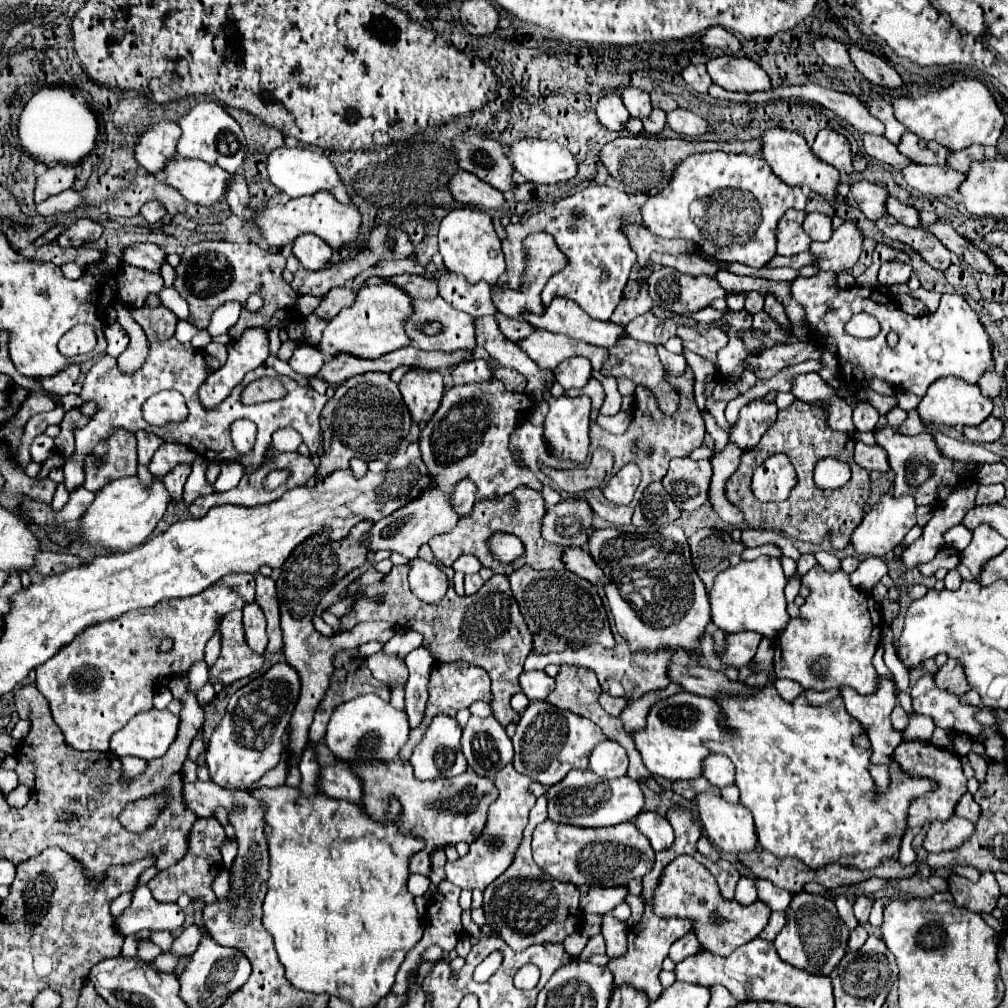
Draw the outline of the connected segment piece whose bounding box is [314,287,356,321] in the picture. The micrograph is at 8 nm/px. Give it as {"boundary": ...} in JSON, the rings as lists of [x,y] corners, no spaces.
{"boundary":[[[348,287],[330,289],[330,291],[322,297],[322,301],[320,301],[320,305],[316,307],[314,315],[320,317],[320,319],[324,319],[324,321],[330,321],[330,319],[336,317],[336,313],[340,313],[340,309],[354,305],[354,299],[356,299],[356,295],[354,295],[352,289],[348,289]]]}

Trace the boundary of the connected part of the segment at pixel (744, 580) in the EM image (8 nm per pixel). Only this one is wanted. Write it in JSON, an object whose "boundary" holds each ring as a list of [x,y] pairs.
{"boundary":[[[758,557],[754,561],[740,561],[736,567],[728,567],[718,573],[710,591],[712,623],[726,633],[756,631],[770,639],[778,637],[788,625],[784,587],[788,579],[776,557]]]}

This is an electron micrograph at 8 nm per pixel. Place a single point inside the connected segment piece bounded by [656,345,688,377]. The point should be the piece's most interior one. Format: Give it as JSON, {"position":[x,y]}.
{"position":[675,365]}

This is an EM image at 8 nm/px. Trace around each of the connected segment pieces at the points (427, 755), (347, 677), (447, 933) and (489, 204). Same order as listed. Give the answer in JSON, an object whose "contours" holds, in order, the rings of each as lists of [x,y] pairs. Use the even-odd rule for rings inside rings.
{"contours":[[[[446,715],[434,717],[422,743],[414,749],[410,765],[420,781],[448,779],[466,771],[466,757],[460,749],[460,725]]],[[[357,648],[346,653],[338,653],[338,657],[334,659],[334,667],[336,667],[336,673],[332,677],[330,689],[324,695],[324,701],[320,701],[314,721],[310,725],[310,741],[316,741],[316,743],[324,739],[328,719],[336,705],[366,693],[376,693],[382,699],[390,701],[390,689],[382,681],[376,681],[372,677],[366,660],[358,657]]],[[[446,879],[438,885],[436,895],[432,897],[432,901],[430,901],[430,905],[428,905],[428,911],[426,911],[424,937],[422,937],[422,941],[418,941],[418,945],[406,955],[406,961],[402,963],[402,969],[398,971],[398,977],[396,977],[396,983],[394,983],[394,993],[396,993],[396,995],[406,993],[406,989],[408,989],[408,985],[410,985],[410,979],[412,979],[410,973],[412,973],[412,975],[416,973],[416,969],[418,969],[418,965],[420,965],[420,961],[422,961],[422,953],[424,953],[428,947],[438,945],[438,947],[442,947],[442,951],[446,951],[446,953],[456,947],[456,941],[462,937],[462,921],[460,921],[462,907],[460,907],[460,903],[458,903],[460,893],[462,893],[462,889],[458,889],[456,885],[450,885],[450,881],[446,881]]],[[[466,171],[456,173],[450,179],[450,191],[452,191],[454,199],[462,205],[474,205],[474,207],[484,207],[484,209],[500,209],[506,203],[502,191],[494,189],[486,181],[480,181],[478,177],[474,177]]]]}

